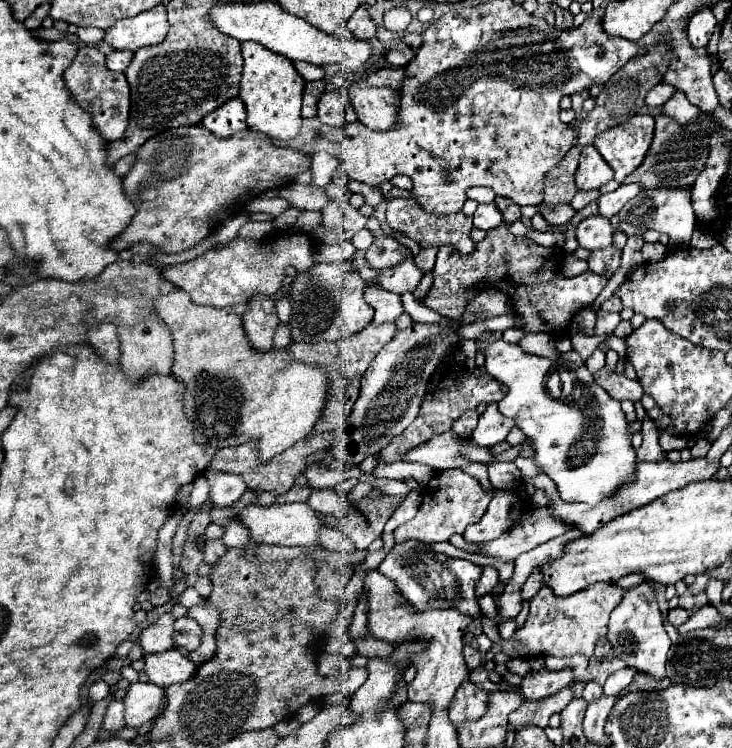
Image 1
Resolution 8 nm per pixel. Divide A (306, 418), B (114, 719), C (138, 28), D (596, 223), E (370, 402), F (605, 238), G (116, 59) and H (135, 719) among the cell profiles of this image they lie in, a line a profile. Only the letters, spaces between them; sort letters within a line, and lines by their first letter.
A
B
C
D F
E
G
H

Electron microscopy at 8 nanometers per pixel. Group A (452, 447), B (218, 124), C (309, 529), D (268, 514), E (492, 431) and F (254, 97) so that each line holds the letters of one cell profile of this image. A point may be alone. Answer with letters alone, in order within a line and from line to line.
A
B
C D
E
F

